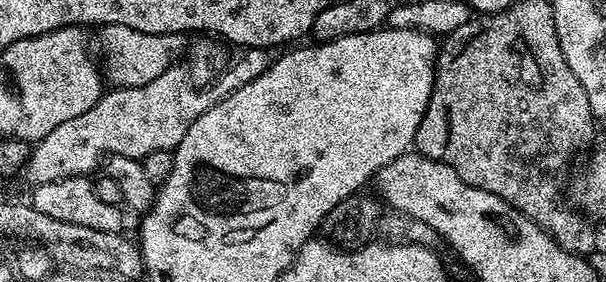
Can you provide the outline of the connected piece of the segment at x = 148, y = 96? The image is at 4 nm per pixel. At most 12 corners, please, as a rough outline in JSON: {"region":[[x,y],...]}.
{"region":[[245,48],[207,87],[173,66],[112,88],[35,141],[29,185],[172,152],[210,105],[271,66]]}

